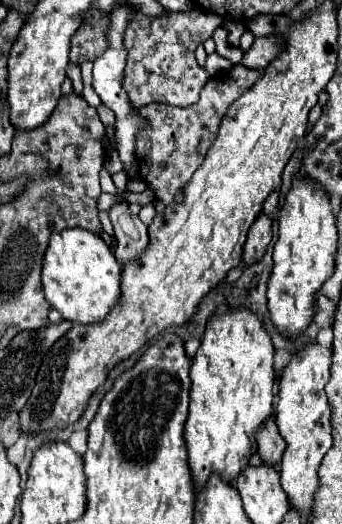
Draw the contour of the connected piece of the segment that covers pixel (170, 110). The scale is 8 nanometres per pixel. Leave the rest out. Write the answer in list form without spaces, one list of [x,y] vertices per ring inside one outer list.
[[[235,65],[231,71],[211,77],[203,87],[199,101],[189,107],[149,103],[137,109],[145,115],[145,119],[149,119],[149,131],[143,131],[143,135],[137,137],[139,177],[157,193],[159,201],[167,205],[173,203],[175,193],[185,187],[195,169],[203,163],[229,105],[239,99],[255,83],[255,79],[261,77],[261,73],[261,69],[245,69],[243,65]]]

